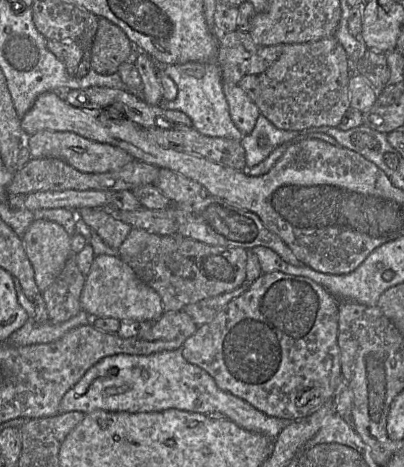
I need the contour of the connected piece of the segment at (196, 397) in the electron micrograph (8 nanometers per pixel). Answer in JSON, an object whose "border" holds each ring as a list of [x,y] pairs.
{"border":[[[181,348],[150,355],[116,354],[105,357],[88,369],[83,377],[65,393],[59,406],[60,413],[80,411],[85,414],[94,410],[134,413],[161,412],[167,409],[179,409],[201,414],[221,412],[241,428],[262,434],[273,441],[285,427],[294,421],[267,416],[241,398],[221,390],[205,370],[189,363],[183,357]]]}

